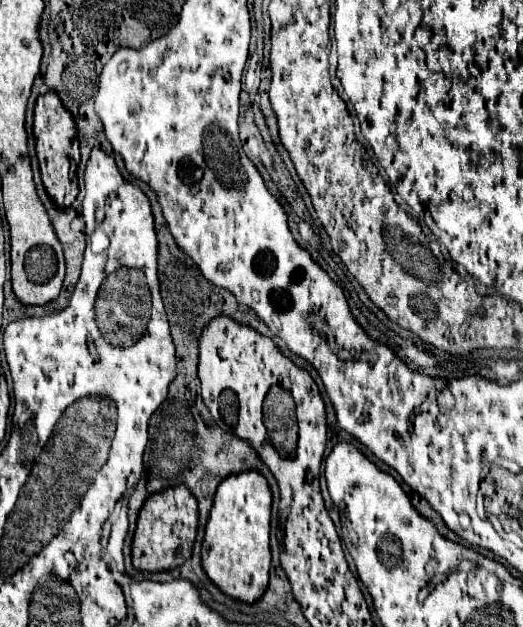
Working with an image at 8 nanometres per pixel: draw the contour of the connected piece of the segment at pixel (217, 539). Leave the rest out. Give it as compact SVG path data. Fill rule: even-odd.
M243 471L229 475L219 487L209 513L203 539L203 569L209 579L233 599L253 603L267 587L271 567L271 503L273 493L267 479L259 471Z

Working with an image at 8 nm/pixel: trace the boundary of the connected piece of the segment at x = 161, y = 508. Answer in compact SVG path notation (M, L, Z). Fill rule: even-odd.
M175 485L153 493L139 511L137 531L133 537L133 565L139 571L167 571L181 567L191 559L199 527L199 505L185 485Z

